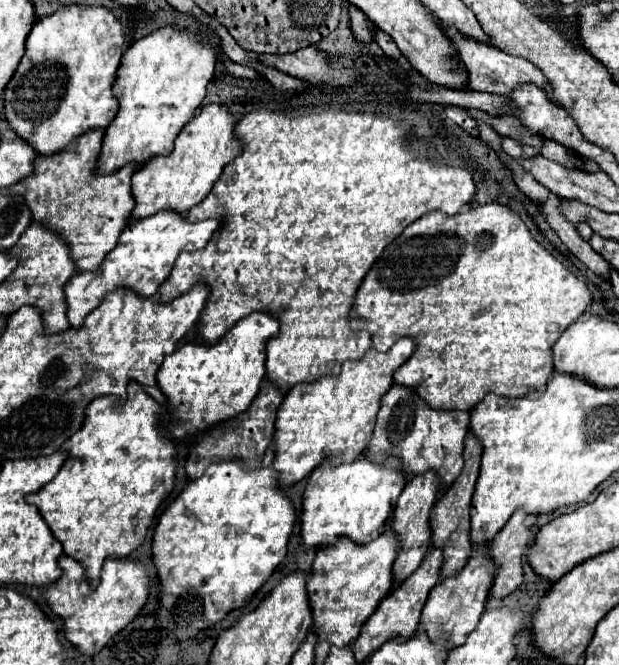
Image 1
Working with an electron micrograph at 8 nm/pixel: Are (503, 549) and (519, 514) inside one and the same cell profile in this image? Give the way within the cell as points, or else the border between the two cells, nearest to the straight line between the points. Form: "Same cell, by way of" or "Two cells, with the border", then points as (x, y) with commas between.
Same cell, by way of (504, 539)

